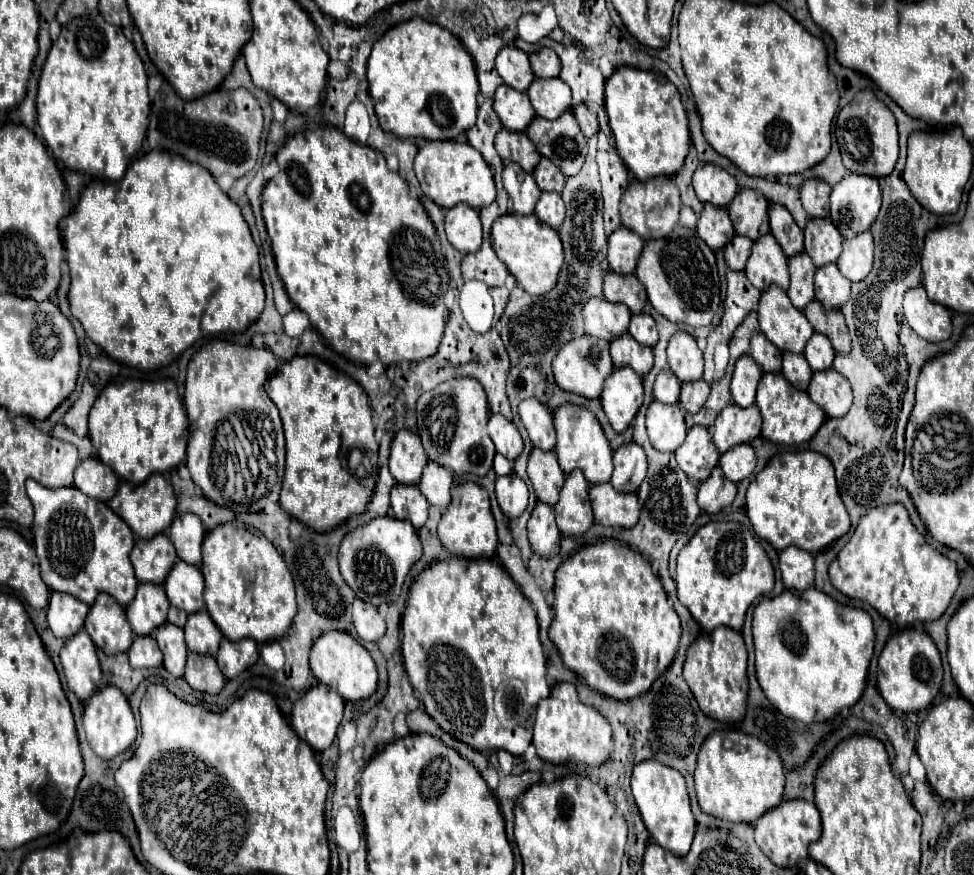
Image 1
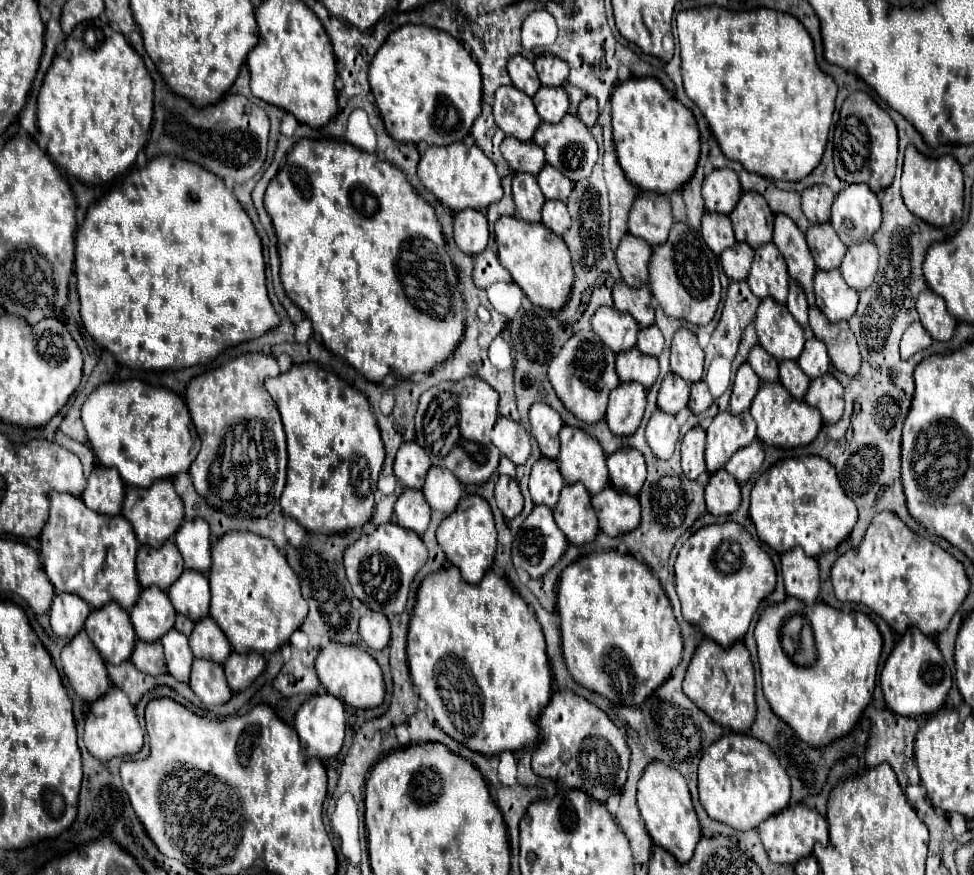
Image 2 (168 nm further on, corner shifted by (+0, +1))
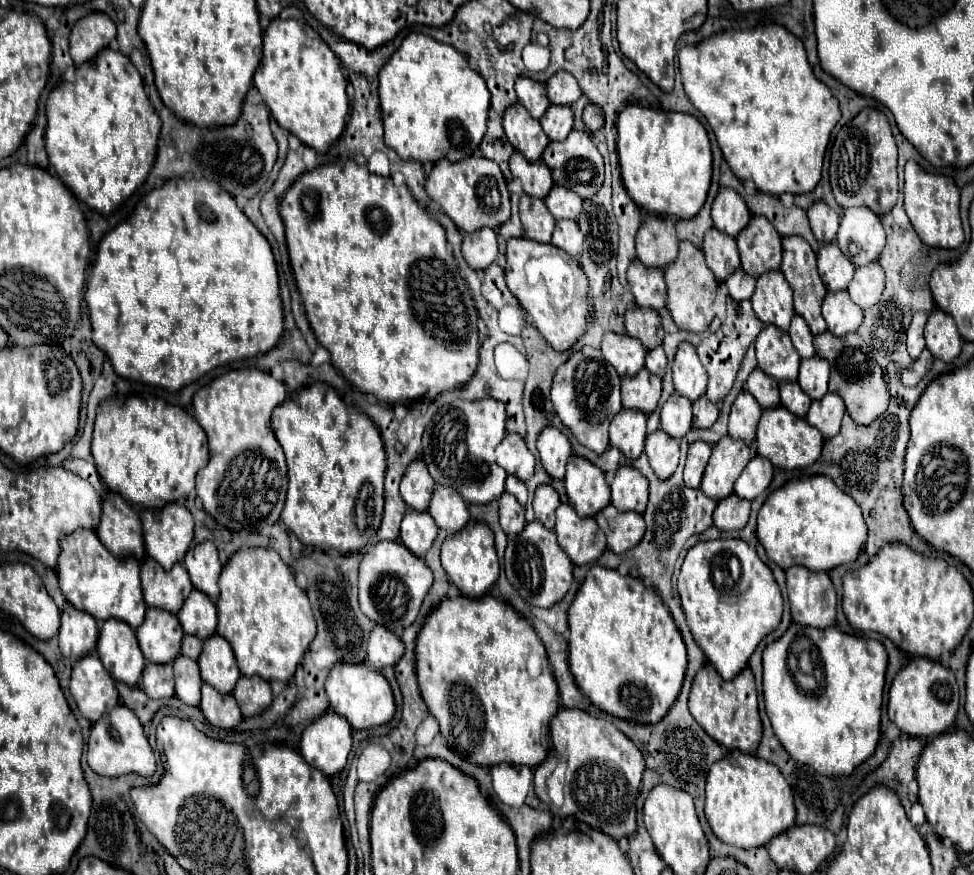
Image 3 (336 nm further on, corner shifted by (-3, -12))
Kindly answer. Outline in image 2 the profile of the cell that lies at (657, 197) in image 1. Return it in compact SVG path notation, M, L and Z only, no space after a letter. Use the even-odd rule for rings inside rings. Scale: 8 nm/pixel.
M640 193L640 199L632 205L628 219L628 233L644 239L652 247L668 239L672 227L672 207L666 195L660 193Z

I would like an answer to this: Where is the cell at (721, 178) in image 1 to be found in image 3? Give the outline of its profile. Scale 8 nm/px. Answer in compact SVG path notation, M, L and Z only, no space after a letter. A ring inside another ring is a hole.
M721 188L711 206L713 226L729 236L737 236L751 218L745 200L733 188Z

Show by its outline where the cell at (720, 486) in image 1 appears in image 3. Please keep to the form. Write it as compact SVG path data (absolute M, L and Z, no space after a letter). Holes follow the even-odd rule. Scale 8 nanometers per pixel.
M731 494L717 502L713 522L719 530L741 530L749 520L749 510L751 504L747 500Z

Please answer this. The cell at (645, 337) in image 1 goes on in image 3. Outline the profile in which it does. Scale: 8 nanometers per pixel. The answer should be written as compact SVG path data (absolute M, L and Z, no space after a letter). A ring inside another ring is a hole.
M657 346L653 350L647 352L647 358L645 358L645 368L655 374L655 376L665 376L665 368L667 368L667 356L663 352L663 346Z

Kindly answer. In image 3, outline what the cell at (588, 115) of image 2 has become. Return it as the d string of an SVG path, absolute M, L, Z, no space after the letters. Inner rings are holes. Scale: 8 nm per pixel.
M587 104L583 110L583 122L589 132L597 132L603 126L603 112L595 104Z

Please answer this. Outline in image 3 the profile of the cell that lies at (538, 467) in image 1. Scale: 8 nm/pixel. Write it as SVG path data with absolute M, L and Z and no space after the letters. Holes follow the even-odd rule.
M541 484L535 490L535 498L533 498L533 510L535 510L535 518L539 522L543 522L549 530L555 526L555 510L559 506L559 494L555 492L555 488L551 484Z

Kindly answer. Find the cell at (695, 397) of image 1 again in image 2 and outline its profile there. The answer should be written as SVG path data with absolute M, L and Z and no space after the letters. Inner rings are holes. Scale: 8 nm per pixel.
M698 381L698 383L692 383L692 393L690 393L690 403L688 403L688 409L692 413L702 413L706 411L710 405L712 405L712 395L706 387L704 381Z

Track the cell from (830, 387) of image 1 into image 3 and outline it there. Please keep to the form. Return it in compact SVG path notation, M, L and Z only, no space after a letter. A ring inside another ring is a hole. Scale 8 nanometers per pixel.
M827 392L821 400L813 400L811 408L805 416L805 420L815 426L819 432L823 432L825 438L833 438L839 434L841 420L845 414L845 404L839 394Z

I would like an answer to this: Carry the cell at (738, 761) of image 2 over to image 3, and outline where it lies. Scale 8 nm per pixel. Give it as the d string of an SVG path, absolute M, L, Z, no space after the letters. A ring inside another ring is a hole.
M733 750L711 766L705 784L705 816L719 840L737 848L765 846L773 836L795 824L793 792L775 764Z

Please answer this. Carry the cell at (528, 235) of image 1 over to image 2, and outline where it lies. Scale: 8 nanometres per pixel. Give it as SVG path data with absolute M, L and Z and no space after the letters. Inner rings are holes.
M504 217L496 221L496 243L500 263L510 271L514 283L534 305L554 315L568 303L574 283L574 267L570 251L560 235L548 231L542 223L528 223L520 217Z

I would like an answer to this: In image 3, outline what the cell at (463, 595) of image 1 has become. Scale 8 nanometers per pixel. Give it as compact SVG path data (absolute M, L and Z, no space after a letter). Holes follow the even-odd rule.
M491 594L475 600L467 596L445 598L429 614L417 636L415 662L421 698L425 700L427 710L439 722L443 738L457 756L483 768L491 768L501 762L533 768L547 758L551 752L549 720L559 708L557 682L551 674L547 654L537 632L507 602L497 600ZM531 654L541 658L539 676L531 676L527 672L527 658Z

